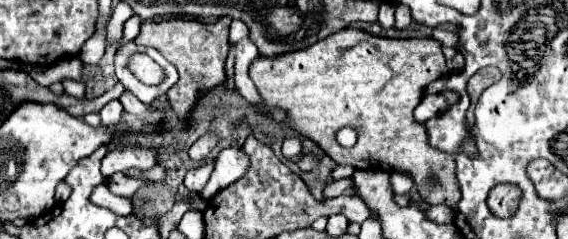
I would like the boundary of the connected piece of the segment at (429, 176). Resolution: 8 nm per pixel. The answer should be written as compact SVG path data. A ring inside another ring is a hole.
M347 27L347 29L341 29L341 31L335 33L335 35L329 35L327 39L321 39L319 43L315 43L315 45L311 45L311 47L305 47L305 49L299 49L299 51L291 51L291 53L287 53L287 55L277 55L277 57L271 57L271 59L259 55L259 57L251 63L251 67L249 67L249 77L251 77L251 81L255 83L255 87L257 87L259 95L261 95L261 101L263 101L263 109L259 109L259 111L261 111L261 113L267 113L267 111L271 111L271 109L275 109L275 107L281 109L281 111L285 111L285 115L287 115L287 125L289 125L293 131L297 131L299 135L303 135L303 137L315 141L335 163L339 163L339 165L353 165L355 169L371 169L371 171L379 171L379 169L381 169L381 171L401 171L401 173L407 173L407 175L411 175L411 179L413 179L413 183L415 183L415 187L417 187L421 199L423 199L427 205L439 205L439 203L443 203L443 205L447 205L447 207L453 207L453 205L459 201L459 183L455 183L455 161L453 161L451 155L447 155L445 151L439 151L439 149L435 149L435 147L429 147L429 135L427 135L425 125L421 125L421 123L417 123L417 121L413 119L413 111L415 111L415 107L417 107L419 101L421 101L421 91L425 89L425 85L429 85L431 81L435 81L435 79L439 79L439 77L445 75L445 65L447 65L447 63L445 63L445 57L441 57L441 43L435 41L435 39L385 39L385 37L369 35L369 33L361 31L361 29L351 29L351 27ZM339 125L351 125L351 127L359 133L359 139L357 139L357 143L355 143L351 149L343 149L343 147L337 143L335 133L337 133Z

